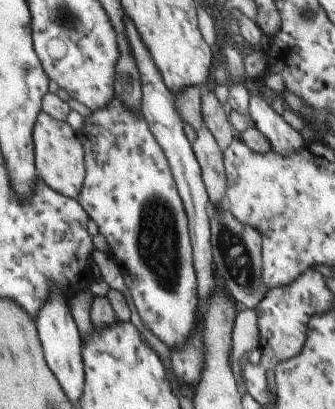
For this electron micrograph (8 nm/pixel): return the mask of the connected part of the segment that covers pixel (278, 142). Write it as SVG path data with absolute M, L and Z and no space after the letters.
M261 77L247 82L250 87L248 98L248 115L255 127L270 144L270 150L281 156L289 156L303 148L305 140L295 129L291 128L281 115L271 109L270 102L255 90L254 82L261 82Z

